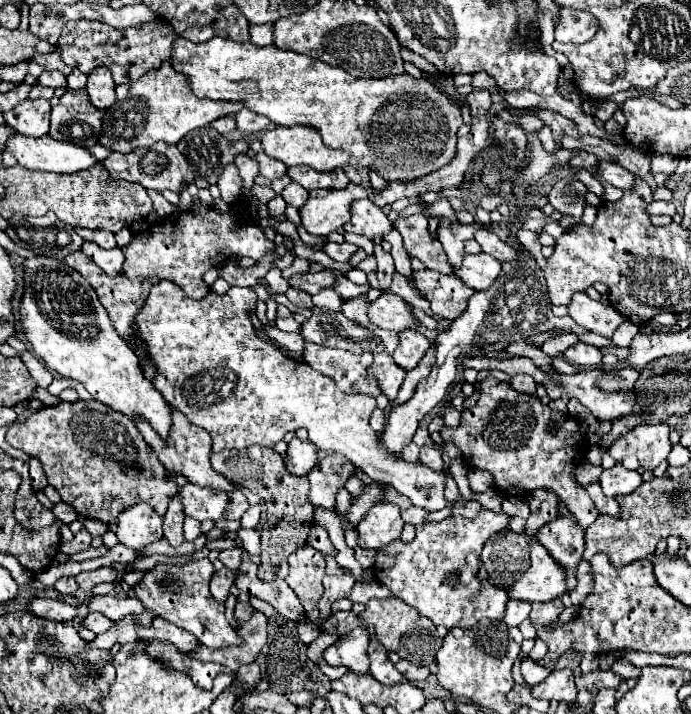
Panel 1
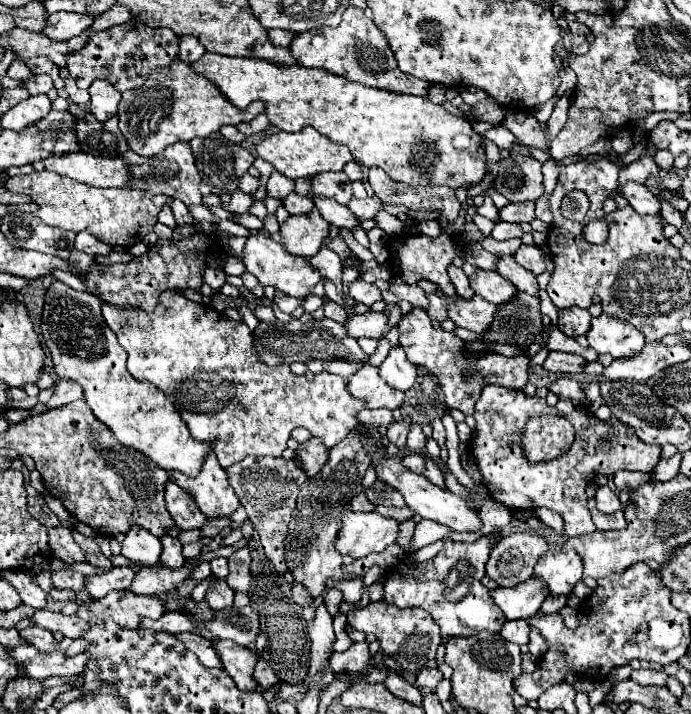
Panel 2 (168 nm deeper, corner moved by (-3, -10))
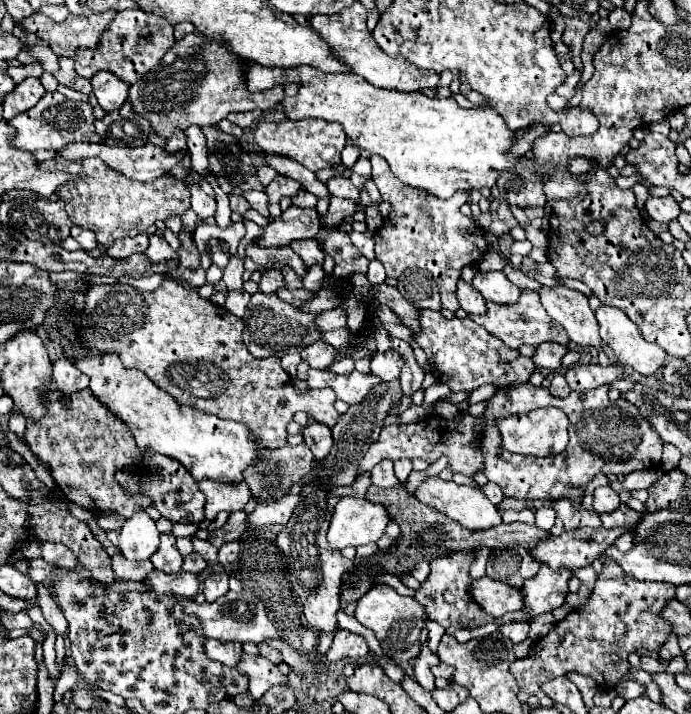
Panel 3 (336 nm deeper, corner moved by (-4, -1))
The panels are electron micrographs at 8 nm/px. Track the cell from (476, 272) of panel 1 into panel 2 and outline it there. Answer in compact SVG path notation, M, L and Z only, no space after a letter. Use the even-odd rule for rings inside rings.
M477 270L475 274L471 274L469 280L475 294L493 304L507 302L513 294L517 294L517 288L509 280L499 276L495 270Z

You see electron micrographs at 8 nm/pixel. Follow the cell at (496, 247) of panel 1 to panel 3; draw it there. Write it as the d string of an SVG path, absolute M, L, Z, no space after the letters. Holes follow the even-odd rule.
M544 287L540 301L548 315L556 319L568 333L570 341L582 347L608 351L608 343L598 335L598 321L594 311L588 307L586 295L568 287Z

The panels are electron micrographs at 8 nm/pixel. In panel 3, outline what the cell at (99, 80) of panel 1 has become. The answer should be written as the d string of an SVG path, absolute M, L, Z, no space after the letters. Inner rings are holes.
M100 71L90 79L94 87L94 95L104 111L116 111L128 99L128 83L122 83L114 73Z

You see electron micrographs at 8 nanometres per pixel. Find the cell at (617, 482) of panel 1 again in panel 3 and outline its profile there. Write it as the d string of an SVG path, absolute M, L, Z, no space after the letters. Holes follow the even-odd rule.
M606 485L606 487L600 487L594 491L594 503L592 503L592 509L594 513L602 515L602 513L612 513L614 509L618 509L620 505L620 499L618 499L618 493Z

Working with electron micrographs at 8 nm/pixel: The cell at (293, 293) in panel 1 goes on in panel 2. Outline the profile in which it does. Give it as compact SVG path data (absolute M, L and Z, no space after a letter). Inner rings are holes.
M275 292L275 302L277 302L277 306L279 306L283 312L287 312L287 314L291 314L295 308L303 306L303 300L301 300L301 298L285 296L285 294L281 294L281 292Z

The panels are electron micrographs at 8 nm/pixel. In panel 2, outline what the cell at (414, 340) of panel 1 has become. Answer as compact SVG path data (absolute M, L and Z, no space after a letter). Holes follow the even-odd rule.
M401 346L391 348L389 356L383 360L383 364L379 366L379 372L383 376L383 380L397 390L411 390L413 384L417 382L419 376L419 368L417 364L409 362L405 356L405 350L401 350Z

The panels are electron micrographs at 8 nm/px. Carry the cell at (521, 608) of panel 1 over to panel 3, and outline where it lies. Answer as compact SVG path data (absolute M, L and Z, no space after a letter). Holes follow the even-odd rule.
M516 621L516 623L508 623L508 625L500 625L498 627L498 631L506 637L506 639L510 639L512 643L520 643L520 641L524 641L526 637L528 637L528 623L526 621Z

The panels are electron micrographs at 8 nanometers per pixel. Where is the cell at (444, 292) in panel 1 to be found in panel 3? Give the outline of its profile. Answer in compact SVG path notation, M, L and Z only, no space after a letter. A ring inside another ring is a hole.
M522 291L518 305L488 305L488 315L486 317L474 317L470 315L472 321L478 321L482 327L486 327L488 333L494 333L498 339L504 341L504 345L510 345L512 349L518 349L520 345L540 345L544 341L558 343L558 345L568 345L570 339L562 325L558 325L542 307L540 295L536 291Z

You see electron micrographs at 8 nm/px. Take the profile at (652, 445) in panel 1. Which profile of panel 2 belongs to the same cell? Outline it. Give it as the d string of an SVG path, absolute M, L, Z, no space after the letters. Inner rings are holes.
M485 386L481 398L475 406L473 418L477 420L477 428L473 430L473 438L469 444L471 454L483 474L483 484L491 494L503 494L503 498L495 498L497 502L505 504L513 510L535 510L535 508L549 508L557 512L565 522L567 536L581 536L593 534L597 528L591 520L587 508L587 494L585 488L597 472L615 474L617 470L629 472L653 472L659 458L661 446L645 444L629 430L621 426L621 422L611 420L603 424L595 418L593 412L585 408L575 408L573 414L565 416L575 426L575 442L573 446L555 460L549 462L529 462L525 458L525 450L519 444L519 438L525 430L525 424L543 414L555 414L553 408L547 406L545 400L533 396L527 398L517 390L505 390L503 386Z

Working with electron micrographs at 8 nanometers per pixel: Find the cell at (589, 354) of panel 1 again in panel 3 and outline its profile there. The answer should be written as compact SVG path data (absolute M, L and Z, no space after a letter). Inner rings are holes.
M542 343L536 347L536 353L532 355L534 365L546 367L546 369L560 369L560 359L568 349L564 345L554 343Z

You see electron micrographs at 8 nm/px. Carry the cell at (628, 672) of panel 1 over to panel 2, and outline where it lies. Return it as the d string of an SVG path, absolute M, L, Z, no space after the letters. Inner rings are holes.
M633 670L631 680L641 686L665 686L667 674L663 670Z

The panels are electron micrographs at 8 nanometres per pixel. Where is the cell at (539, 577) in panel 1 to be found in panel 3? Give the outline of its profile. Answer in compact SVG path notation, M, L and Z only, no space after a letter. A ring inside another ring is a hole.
M490 577L472 581L470 597L482 607L484 613L492 615L494 619L500 619L504 613L522 609L520 589L510 589L510 585L502 585L502 581L494 581Z

